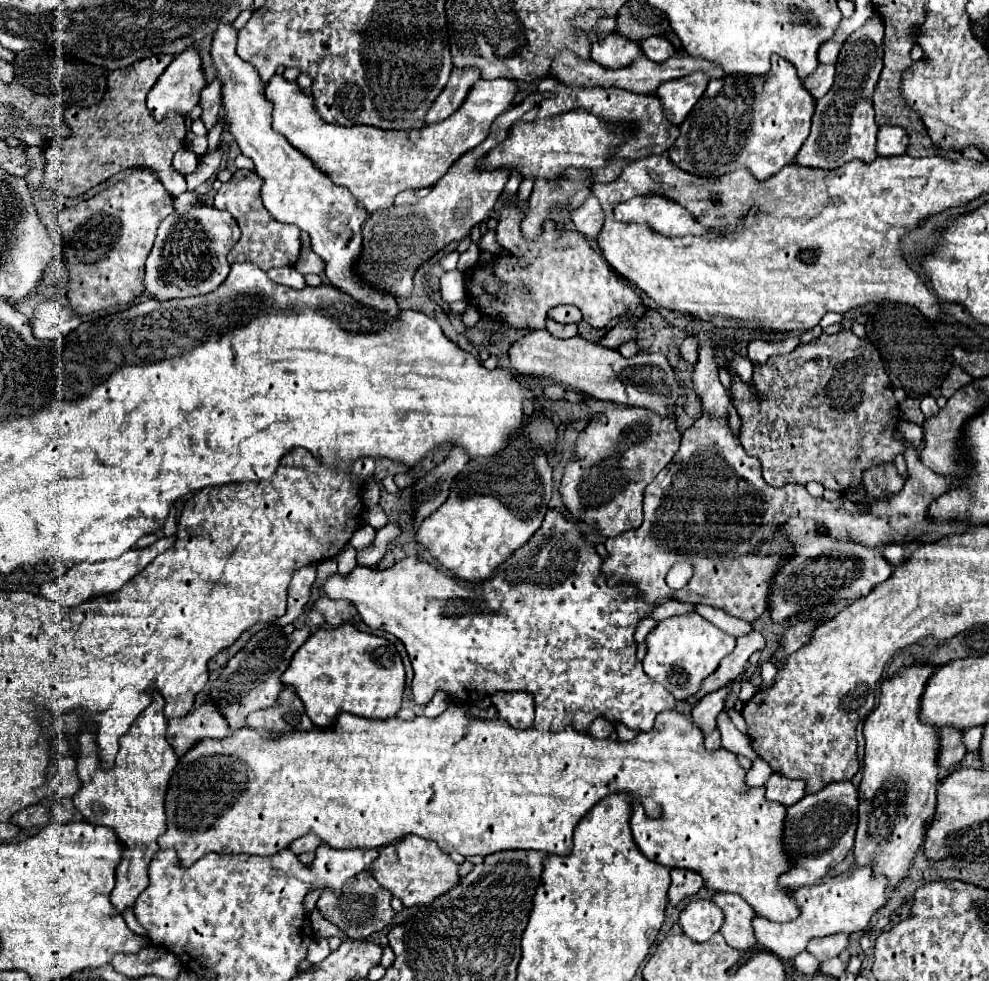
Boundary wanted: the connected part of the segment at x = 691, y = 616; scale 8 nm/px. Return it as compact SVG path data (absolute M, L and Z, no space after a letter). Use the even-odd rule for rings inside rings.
M686 613L660 621L646 641L648 653L644 659L644 673L650 679L662 683L676 701L686 701L688 697L696 695L702 681L718 669L720 659L726 657L736 645L730 635L720 631L698 613Z

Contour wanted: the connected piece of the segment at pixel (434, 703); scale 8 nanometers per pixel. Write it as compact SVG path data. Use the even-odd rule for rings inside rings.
M438 691L438 693L432 697L432 701L424 707L424 715L426 715L426 717L438 717L446 707L448 707L448 695L446 695L444 691Z

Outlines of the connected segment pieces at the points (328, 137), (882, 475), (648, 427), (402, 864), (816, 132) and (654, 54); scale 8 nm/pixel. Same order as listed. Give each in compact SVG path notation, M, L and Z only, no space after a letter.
M274 75L266 87L266 97L274 105L272 127L282 133L300 153L304 153L318 169L324 169L324 173L328 173L336 185L346 187L366 207L368 213L388 209L400 191L432 187L458 157L488 137L490 125L510 107L514 95L516 81L482 79L470 89L464 105L452 113L452 117L408 133L382 131L368 125L342 127L326 123L322 121L320 113L316 113L312 95L306 95L296 81L286 81L282 75Z
M880 465L864 473L864 487L870 497L880 499L886 495L896 495L904 487L904 479L896 473L894 465Z
M606 407L592 417L592 421L578 435L576 449L570 463L564 469L560 483L562 503L576 521L596 527L604 537L616 537L624 531L638 529L642 525L642 497L648 483L672 461L680 447L680 433L676 423L660 419L656 413L640 407Z
M406 837L396 845L386 845L380 849L378 859L370 867L376 881L394 897L398 897L406 907L430 905L436 897L460 885L462 877L458 875L458 869L460 865L456 865L450 855L444 853L434 841L424 841L420 837Z
M872 15L842 45L838 63L836 63L834 87L822 99L816 101L810 135L804 141L800 153L796 155L796 161L794 161L796 165L836 169L854 159L872 163L878 157L876 155L878 125L874 121L872 93L882 69L882 57L884 57L882 37L884 37L882 19L878 15Z
M650 37L648 41L640 41L640 49L652 61L664 61L666 57L676 55L674 47L664 37Z

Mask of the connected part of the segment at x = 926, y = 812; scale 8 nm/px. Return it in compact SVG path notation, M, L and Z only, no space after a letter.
M912 663L898 675L886 679L880 685L880 701L864 723L866 753L860 783L858 831L852 853L856 855L856 865L872 863L892 885L908 875L936 807L940 731L920 721L920 697L934 671L936 667L930 663Z

